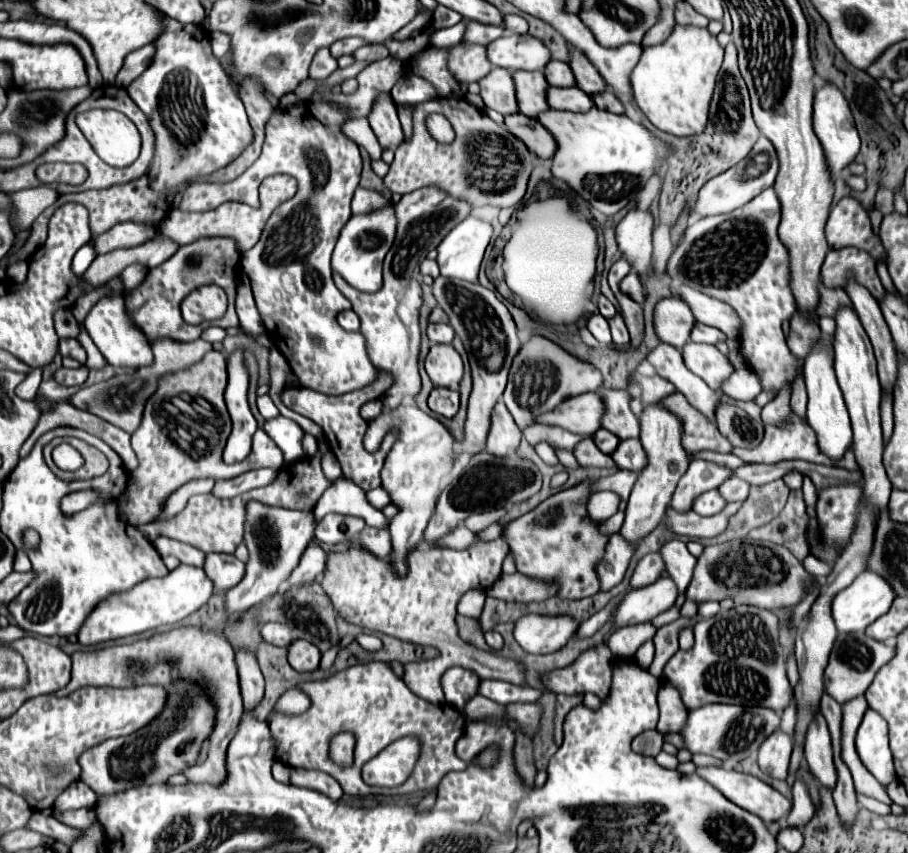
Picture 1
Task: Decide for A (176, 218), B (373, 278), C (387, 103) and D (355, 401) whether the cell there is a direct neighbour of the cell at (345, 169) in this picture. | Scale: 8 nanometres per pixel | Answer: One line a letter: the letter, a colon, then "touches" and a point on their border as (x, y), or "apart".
A: touches (201, 211)
B: touches (336, 242)
C: touches (371, 107)
D: touches (343, 393)

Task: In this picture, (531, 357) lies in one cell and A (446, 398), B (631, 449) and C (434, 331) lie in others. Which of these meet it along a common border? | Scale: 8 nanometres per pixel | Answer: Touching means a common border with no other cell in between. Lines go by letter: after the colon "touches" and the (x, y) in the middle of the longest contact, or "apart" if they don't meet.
A: apart
B: apart
C: apart

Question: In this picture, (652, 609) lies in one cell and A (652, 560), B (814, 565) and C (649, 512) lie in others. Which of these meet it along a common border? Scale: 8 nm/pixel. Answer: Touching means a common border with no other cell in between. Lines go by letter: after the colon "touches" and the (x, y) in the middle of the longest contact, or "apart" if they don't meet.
A: touches (645, 585)
B: apart
C: apart

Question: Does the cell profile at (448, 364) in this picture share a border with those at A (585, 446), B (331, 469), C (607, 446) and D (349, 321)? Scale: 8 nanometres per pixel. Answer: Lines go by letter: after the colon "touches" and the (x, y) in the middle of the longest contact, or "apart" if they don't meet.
A: apart
B: apart
C: apart
D: apart

